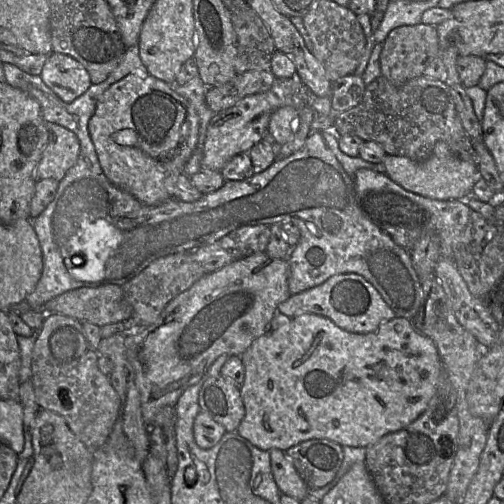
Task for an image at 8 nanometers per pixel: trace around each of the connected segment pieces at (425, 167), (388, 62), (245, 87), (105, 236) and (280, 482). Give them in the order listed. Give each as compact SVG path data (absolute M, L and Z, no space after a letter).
M438 141L432 155L423 162L407 157L386 155L381 163L383 173L407 191L436 200L463 200L472 196L472 189L480 178L477 165L456 157L449 146Z
M421 23L395 28L382 43L379 57L381 76L395 86L401 86L413 78L422 76L426 67L438 56L440 46L436 26Z
M251 70L237 74L230 82L210 88L205 94L206 105L214 113L226 110L246 96L270 91L275 80L270 70Z
M138 44L126 49L119 65L103 82L92 84L85 93L71 103L62 101L47 87L40 76L28 74L10 63L4 63L3 68L8 84L37 100L45 122L63 126L73 132L80 143L78 160L59 181L54 199L40 215L31 219L43 263L36 287L25 299L32 310L42 310L43 306L54 297L83 286L101 284L121 286L159 258L192 252L202 246L215 243L241 227L271 226L282 223L291 223L300 231L300 239L289 255L288 288L291 295L321 285L334 275L355 273L364 277L376 288L396 317L412 320L420 310L423 310L425 292L412 265L410 251L397 245L389 235L382 232L363 214L357 202L353 177L344 170L334 153L328 148L321 132L311 133L301 149L286 158L277 158L264 171L241 181L225 181L220 189L203 194L197 201L183 202L170 198L159 205L147 206L107 179L88 131L88 122L105 90L127 75L136 75L140 78L149 76L140 59Z
M275 448L271 449L269 453L273 478L281 493L300 502L307 498L310 489L285 452Z

